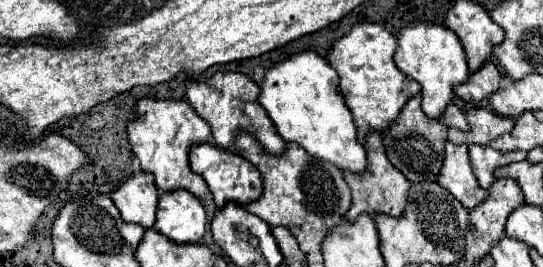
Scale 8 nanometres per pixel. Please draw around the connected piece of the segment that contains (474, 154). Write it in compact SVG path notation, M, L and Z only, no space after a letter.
M469 146L469 158L473 164L473 172L479 180L479 186L483 190L489 190L491 184L495 182L493 172L503 164L527 160L527 152L499 152L499 150L493 150L491 146L487 146L487 148Z

